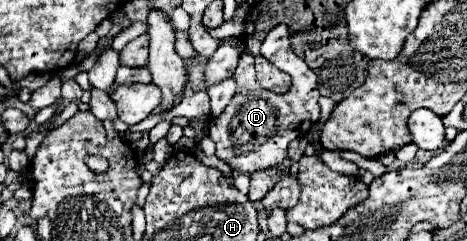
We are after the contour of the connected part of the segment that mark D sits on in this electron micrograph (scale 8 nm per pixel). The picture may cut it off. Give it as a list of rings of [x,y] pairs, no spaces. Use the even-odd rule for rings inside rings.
[[[277,24],[261,44],[261,54],[275,64],[279,70],[287,72],[293,86],[287,94],[271,94],[261,88],[255,80],[253,56],[249,52],[241,54],[239,66],[235,70],[237,92],[221,116],[211,118],[209,138],[215,142],[215,156],[227,162],[237,172],[259,172],[279,166],[287,158],[287,146],[291,140],[305,136],[311,126],[319,120],[319,88],[315,72],[293,52],[289,40],[287,24]]]

